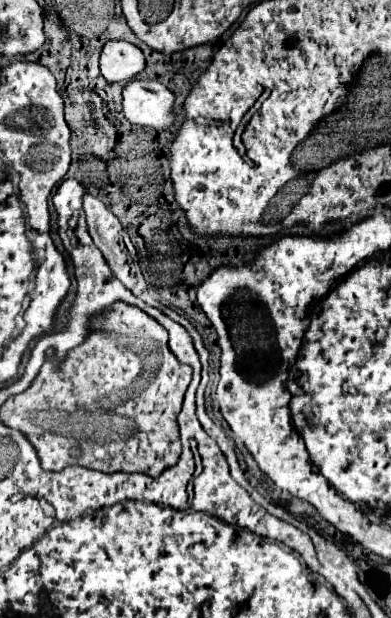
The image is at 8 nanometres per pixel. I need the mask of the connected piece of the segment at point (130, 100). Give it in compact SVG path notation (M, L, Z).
M132 80L124 88L124 116L128 122L156 132L174 126L174 92L158 80Z

